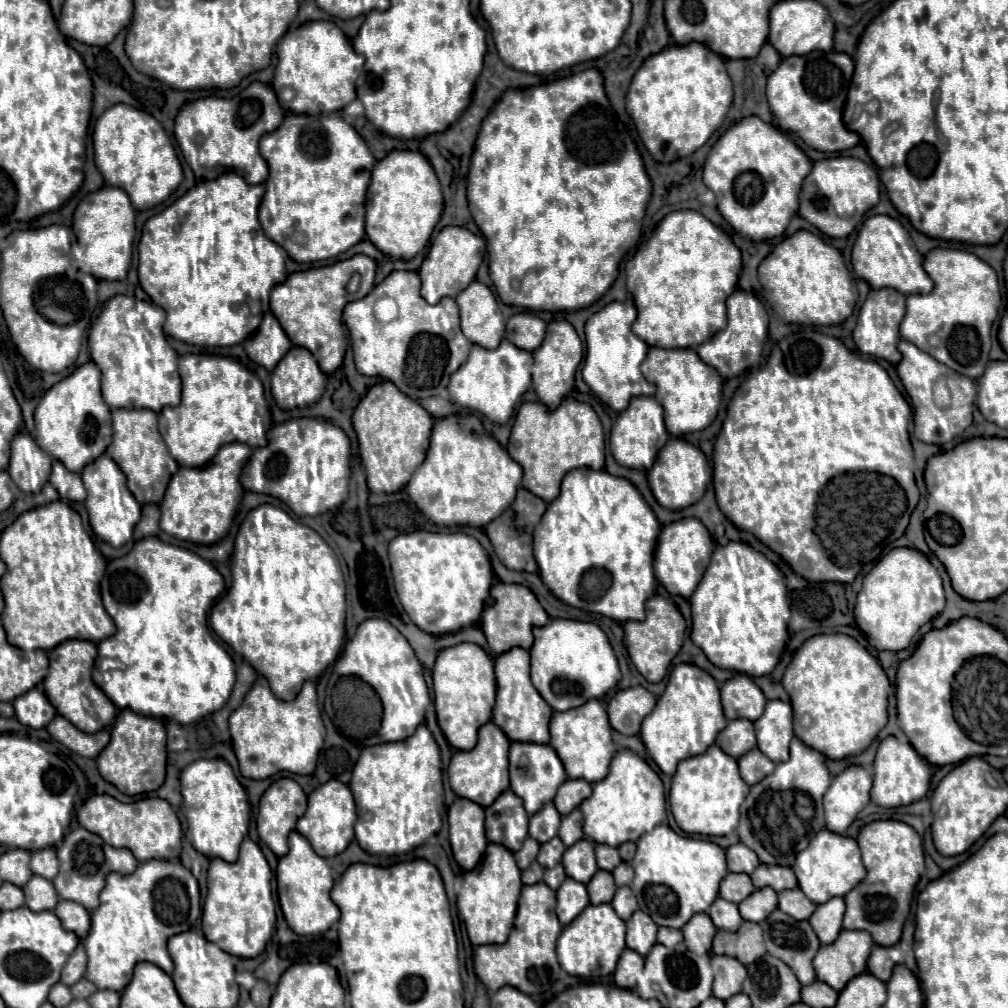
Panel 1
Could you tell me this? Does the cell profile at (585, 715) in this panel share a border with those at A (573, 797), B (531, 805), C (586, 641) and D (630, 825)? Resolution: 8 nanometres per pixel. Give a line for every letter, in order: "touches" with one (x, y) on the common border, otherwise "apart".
A: touches (581, 779)
B: touches (559, 759)
C: touches (579, 706)
D: touches (608, 769)

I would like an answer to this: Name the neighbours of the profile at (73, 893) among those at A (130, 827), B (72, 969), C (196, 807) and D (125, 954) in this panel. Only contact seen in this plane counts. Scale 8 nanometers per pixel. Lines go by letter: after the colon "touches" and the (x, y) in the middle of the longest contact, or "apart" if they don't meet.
A: touches (108, 843)
B: apart
C: apart
D: touches (104, 884)

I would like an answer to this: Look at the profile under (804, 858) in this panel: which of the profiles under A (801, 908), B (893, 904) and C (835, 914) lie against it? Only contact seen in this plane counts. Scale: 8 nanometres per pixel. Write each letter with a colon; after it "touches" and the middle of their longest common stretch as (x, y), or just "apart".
A: touches (806, 895)
B: touches (863, 865)
C: touches (829, 899)

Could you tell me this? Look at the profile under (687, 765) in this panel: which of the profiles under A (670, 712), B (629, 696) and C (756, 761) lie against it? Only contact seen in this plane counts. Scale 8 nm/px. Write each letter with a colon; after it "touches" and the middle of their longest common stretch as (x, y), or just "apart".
A: touches (691, 756)
B: apart
C: touches (740, 775)

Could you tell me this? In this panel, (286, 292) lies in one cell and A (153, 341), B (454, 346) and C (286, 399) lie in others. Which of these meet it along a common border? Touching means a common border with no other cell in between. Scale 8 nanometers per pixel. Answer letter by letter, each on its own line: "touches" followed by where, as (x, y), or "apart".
A: apart
B: touches (343, 310)
C: touches (313, 357)

